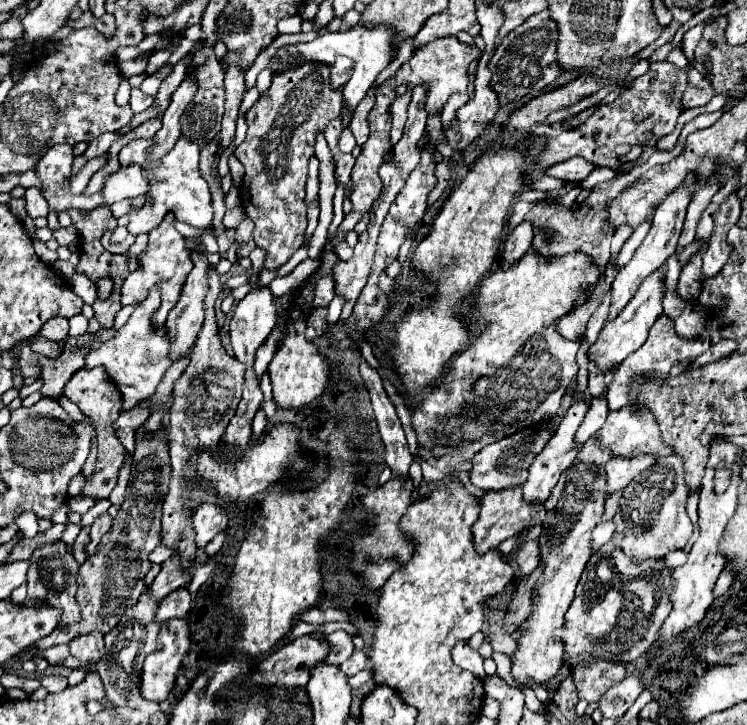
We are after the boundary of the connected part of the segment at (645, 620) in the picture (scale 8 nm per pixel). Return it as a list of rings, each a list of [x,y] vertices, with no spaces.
[[[607,544],[599,554],[591,556],[581,580],[575,590],[573,606],[565,614],[565,630],[555,632],[563,644],[563,660],[571,666],[585,660],[607,660],[613,664],[627,664],[639,658],[655,642],[655,632],[659,632],[671,604],[667,604],[667,588],[671,588],[671,570],[665,568],[665,560],[647,560],[647,564],[631,564],[623,552],[617,552],[613,544]]]

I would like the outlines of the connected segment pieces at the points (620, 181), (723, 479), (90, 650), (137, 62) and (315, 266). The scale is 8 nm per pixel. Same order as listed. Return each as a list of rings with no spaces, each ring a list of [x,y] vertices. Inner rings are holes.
[[[637,166],[631,172],[625,174],[617,174],[613,180],[599,184],[597,188],[591,190],[591,194],[587,196],[585,202],[579,204],[579,208],[567,208],[559,202],[553,200],[541,200],[537,202],[525,216],[525,220],[529,220],[535,228],[535,236],[533,236],[533,250],[539,252],[539,256],[547,254],[549,256],[563,256],[563,254],[573,254],[573,252],[583,252],[587,256],[593,258],[593,264],[597,264],[597,268],[601,270],[601,276],[605,276],[605,268],[611,262],[611,252],[609,252],[609,244],[611,244],[611,236],[613,236],[613,226],[607,220],[609,212],[607,212],[607,204],[617,198],[627,186],[631,186],[637,180]]]
[[[723,462],[715,468],[714,491],[716,494],[724,493],[730,485],[731,470]]]
[[[89,632],[89,634],[81,634],[75,636],[69,642],[69,650],[75,658],[79,658],[81,662],[99,662],[99,658],[105,652],[105,644],[103,644],[103,634],[101,632]]]
[[[144,56],[141,59],[130,59],[128,61],[120,62],[119,66],[124,77],[129,78],[144,72],[148,58],[148,56]]]
[[[305,259],[292,271],[292,273],[284,277],[278,277],[270,283],[269,287],[272,294],[276,297],[280,297],[283,294],[298,289],[321,267],[321,264],[321,260]]]

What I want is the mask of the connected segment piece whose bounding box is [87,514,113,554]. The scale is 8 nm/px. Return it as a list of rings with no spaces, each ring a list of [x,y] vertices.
[[[101,514],[101,516],[95,518],[95,522],[91,524],[91,542],[89,542],[89,546],[87,546],[87,552],[89,552],[89,554],[95,552],[97,544],[99,544],[101,538],[103,538],[103,534],[111,528],[111,522],[113,522],[113,518],[111,518],[109,514]]]

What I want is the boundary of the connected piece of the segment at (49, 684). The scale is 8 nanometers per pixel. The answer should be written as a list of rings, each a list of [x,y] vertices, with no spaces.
[[[41,676],[41,686],[49,692],[49,694],[55,694],[55,692],[61,692],[67,688],[67,678],[65,676]]]

